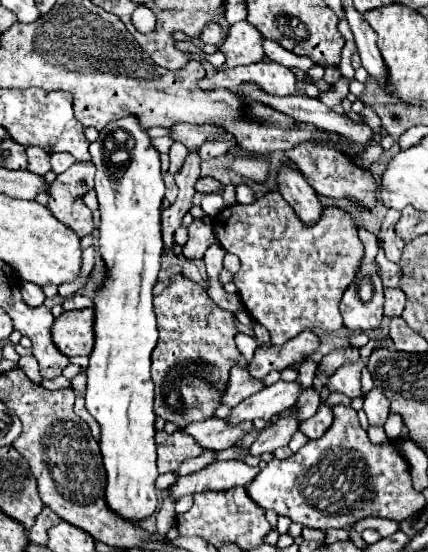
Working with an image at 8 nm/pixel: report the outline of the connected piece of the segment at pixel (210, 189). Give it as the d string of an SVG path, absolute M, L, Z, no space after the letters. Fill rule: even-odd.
M200 177L200 179L196 181L196 191L198 191L198 193L218 193L220 189L222 189L220 181L216 181L216 179L212 179L212 177Z

